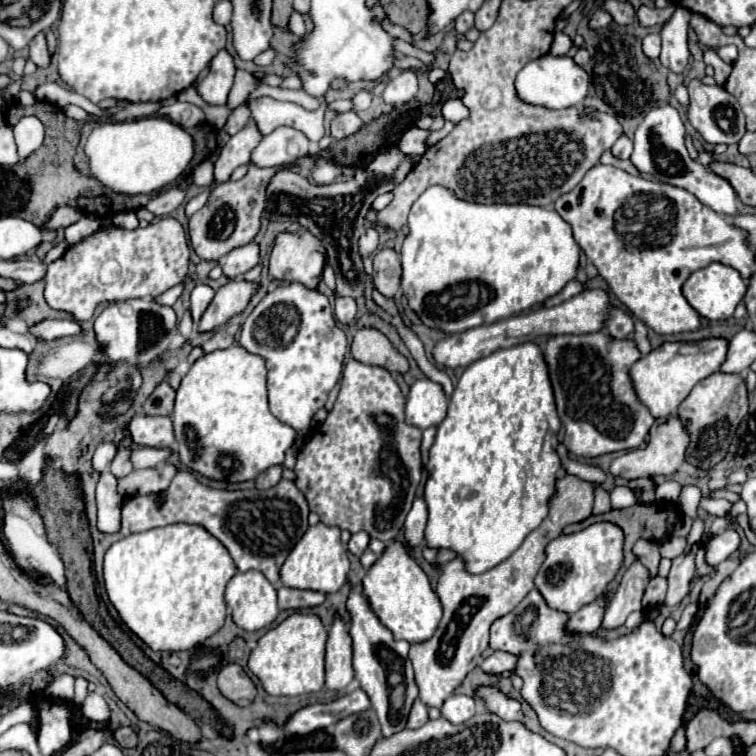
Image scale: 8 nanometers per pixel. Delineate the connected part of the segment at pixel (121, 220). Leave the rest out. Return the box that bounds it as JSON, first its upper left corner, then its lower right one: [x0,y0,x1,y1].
[113,211,139,229]

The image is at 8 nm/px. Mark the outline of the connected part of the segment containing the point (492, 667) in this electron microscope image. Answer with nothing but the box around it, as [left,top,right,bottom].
[481,651,517,673]

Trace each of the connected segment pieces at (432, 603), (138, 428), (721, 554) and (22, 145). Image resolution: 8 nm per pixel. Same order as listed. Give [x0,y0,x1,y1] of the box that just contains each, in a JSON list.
[[363,541,441,643],[131,413,173,447],[703,529,739,567],[12,116,44,159]]

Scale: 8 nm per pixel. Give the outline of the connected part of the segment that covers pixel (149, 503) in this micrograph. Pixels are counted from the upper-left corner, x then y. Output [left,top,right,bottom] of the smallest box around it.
[123,473,309,585]

